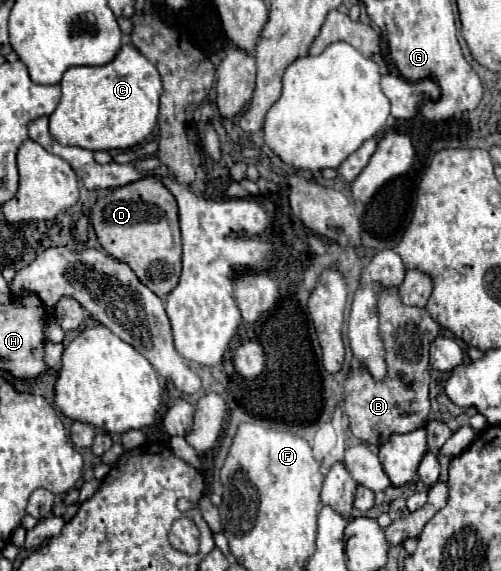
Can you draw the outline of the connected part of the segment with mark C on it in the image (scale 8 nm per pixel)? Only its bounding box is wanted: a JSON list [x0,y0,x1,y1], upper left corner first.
[49,46,161,150]

